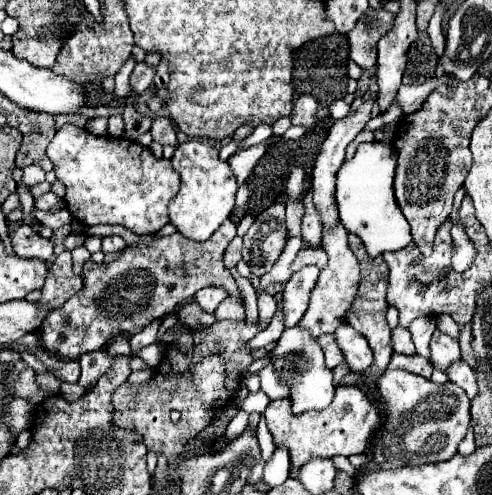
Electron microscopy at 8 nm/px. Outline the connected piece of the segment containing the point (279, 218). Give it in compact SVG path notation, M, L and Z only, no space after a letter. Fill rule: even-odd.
M272 204L260 212L254 224L244 234L242 258L252 274L264 276L270 272L286 244L286 214L284 204Z

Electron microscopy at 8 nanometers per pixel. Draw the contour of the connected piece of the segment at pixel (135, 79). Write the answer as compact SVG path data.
M138 62L130 74L130 86L136 94L142 94L146 92L146 88L150 88L152 84L152 78L156 74L156 68L144 64L144 62Z

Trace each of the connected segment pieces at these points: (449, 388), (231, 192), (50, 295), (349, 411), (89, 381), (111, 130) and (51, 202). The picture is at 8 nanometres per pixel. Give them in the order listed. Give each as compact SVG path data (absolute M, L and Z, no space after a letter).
M386 370L378 378L378 394L384 404L384 422L380 426L380 438L378 434L372 436L372 456L376 466L380 468L400 468L404 464L430 464L430 462L442 462L456 454L456 446L466 436L466 428L470 422L470 400L460 388L452 382L434 384L432 380L426 380L422 376L404 372L404 370Z
M196 138L178 144L170 162L182 180L180 192L168 206L170 222L188 240L204 242L218 230L218 226L230 216L230 212L234 208L234 196L238 190L236 176L232 174L228 162L222 162L218 158L216 148L212 148L208 142L196 140Z
M64 250L48 268L48 276L42 286L42 296L38 304L44 304L44 308L58 310L66 302L66 298L71 298L82 287L82 278L76 276L72 270L72 256L68 250Z
M340 386L336 388L336 396L332 404L318 412L304 412L294 416L290 410L290 400L272 400L264 412L266 424L272 432L274 444L278 448L286 448L290 454L290 478L312 458L332 458L332 456L352 456L362 454L368 448L368 440L372 430L380 422L378 408L368 400L368 396L356 386Z
M98 350L98 352L88 352L80 358L80 366L82 366L82 374L78 384L84 388L90 388L98 382L98 378L104 374L104 370L110 368L110 364L116 360L116 356L110 356L106 350Z
M120 114L110 116L110 118L108 118L108 134L118 138L118 136L122 136L122 132L124 132L124 122L122 122L122 116L120 116Z
M46 192L46 194L42 194L42 196L38 196L34 200L34 204L36 204L38 210L50 210L52 206L56 206L56 202L62 202L62 200L54 192Z

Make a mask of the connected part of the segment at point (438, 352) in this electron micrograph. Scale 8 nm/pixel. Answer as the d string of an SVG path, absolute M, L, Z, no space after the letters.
M436 330L430 342L430 350L432 350L432 364L440 370L446 370L454 360L460 358L460 346L458 340L450 338L448 334Z

